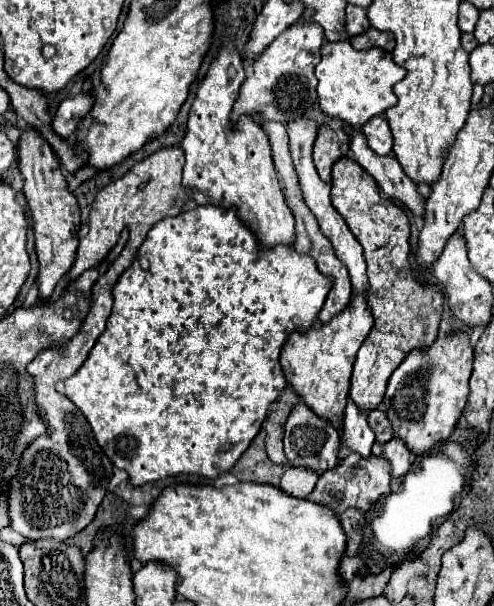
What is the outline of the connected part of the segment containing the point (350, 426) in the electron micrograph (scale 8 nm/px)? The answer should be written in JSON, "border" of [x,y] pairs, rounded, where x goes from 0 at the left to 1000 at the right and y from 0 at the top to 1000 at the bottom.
{"border":[[[706,658],[702,675],[698,675],[698,691],[694,691],[694,718],[690,718],[690,738],[706,738],[723,744],[727,751],[743,754],[751,748],[751,738],[759,731],[759,715],[747,708],[743,685],[715,668]]]}

